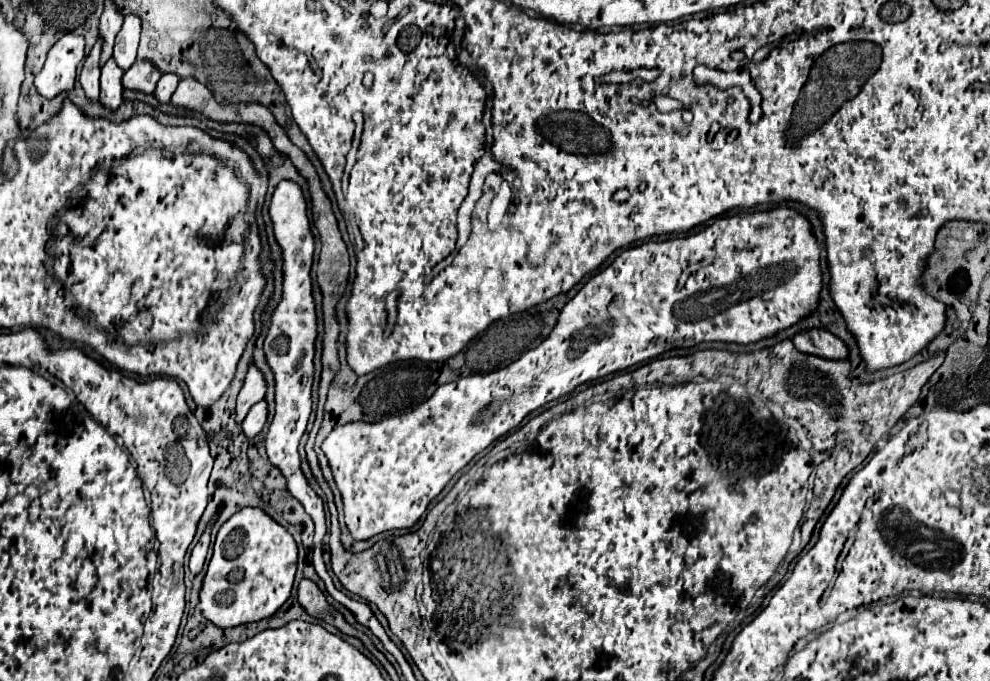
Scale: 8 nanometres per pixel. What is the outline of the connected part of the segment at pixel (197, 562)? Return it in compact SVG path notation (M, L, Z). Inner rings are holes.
M209 528L205 530L205 534L201 536L201 540L195 544L191 558L189 558L189 570L193 576L197 576L205 564L205 556L207 556L207 548L209 548Z

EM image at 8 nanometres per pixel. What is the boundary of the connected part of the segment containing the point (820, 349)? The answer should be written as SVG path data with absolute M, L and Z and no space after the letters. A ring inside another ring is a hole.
M825 328L803 330L793 336L793 344L801 352L809 352L823 358L847 358L847 346Z

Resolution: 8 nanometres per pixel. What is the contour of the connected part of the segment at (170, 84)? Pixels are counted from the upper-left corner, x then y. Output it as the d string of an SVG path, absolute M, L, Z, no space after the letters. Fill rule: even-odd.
M163 74L159 78L157 88L155 88L153 94L159 98L159 102L169 102L171 100L171 94L177 88L177 84L179 84L179 76L175 76L175 74Z

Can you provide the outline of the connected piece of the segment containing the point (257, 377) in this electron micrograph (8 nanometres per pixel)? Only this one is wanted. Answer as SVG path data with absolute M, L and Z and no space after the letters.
M251 364L249 372L245 376L245 384L237 396L237 422L243 422L249 408L265 398L265 392L267 392L265 376L255 364Z

